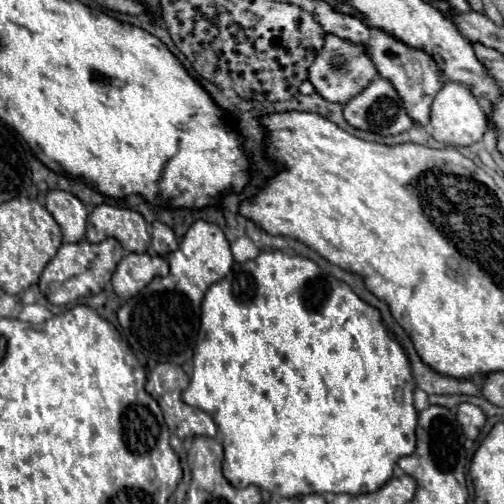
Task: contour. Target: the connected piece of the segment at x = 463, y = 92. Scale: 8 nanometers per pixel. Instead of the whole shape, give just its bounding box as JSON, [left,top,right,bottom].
[430,81,488,147]

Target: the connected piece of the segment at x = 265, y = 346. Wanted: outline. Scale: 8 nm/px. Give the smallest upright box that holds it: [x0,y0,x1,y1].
[182,250,416,498]

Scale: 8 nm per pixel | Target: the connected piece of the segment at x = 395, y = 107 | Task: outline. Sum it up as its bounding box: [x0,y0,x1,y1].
[344,77,414,135]

